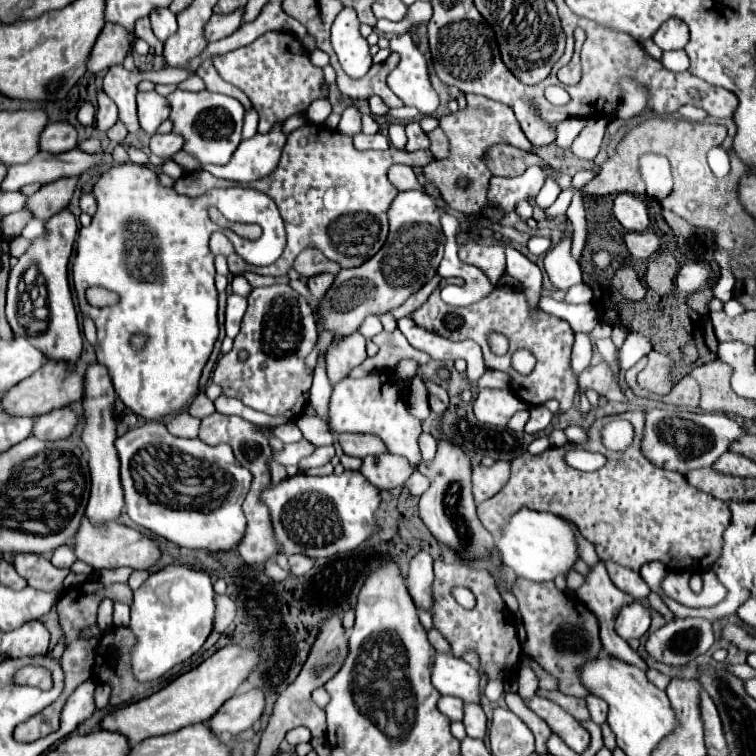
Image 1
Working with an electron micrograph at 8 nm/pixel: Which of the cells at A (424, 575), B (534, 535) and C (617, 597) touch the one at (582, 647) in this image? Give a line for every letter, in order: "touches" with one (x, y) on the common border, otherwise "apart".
A: apart
B: touches (536, 581)
C: touches (595, 618)

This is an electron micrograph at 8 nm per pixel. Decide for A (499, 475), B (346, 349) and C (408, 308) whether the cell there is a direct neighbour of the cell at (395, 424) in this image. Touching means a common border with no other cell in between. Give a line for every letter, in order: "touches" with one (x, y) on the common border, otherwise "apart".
A: apart
B: touches (340, 380)
C: apart

